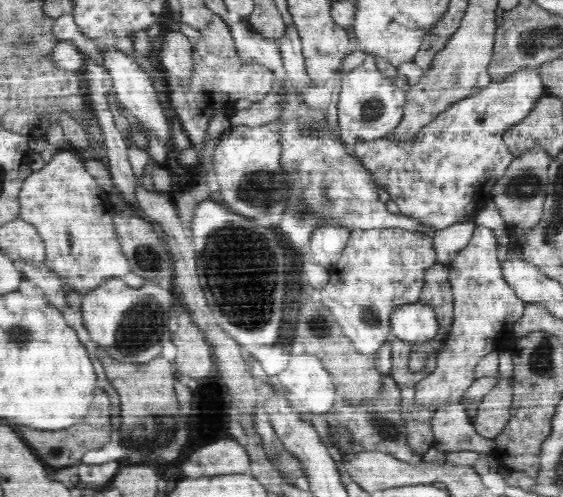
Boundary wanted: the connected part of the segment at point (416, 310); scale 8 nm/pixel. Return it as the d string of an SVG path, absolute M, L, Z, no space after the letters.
M421 302L397 306L390 318L392 337L419 346L435 338L440 327L434 308Z

